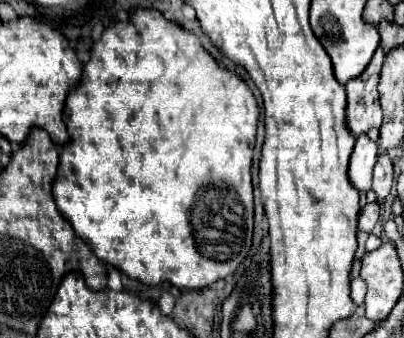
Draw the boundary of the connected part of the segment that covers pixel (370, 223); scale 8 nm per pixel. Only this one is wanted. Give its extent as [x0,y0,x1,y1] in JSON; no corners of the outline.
[359,203,381,233]

